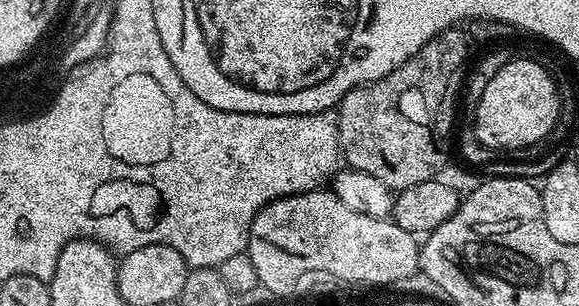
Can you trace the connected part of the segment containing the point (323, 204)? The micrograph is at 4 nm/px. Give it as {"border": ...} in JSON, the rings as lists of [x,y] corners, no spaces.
{"border":[[[330,189],[305,191],[299,195],[289,195],[283,199],[272,201],[266,207],[260,209],[260,213],[254,218],[250,226],[250,241],[248,244],[248,254],[255,271],[262,271],[259,284],[270,283],[270,255],[274,255],[274,247],[282,247],[282,251],[290,251],[290,255],[294,255],[294,259],[302,259],[302,267],[326,267],[326,271],[334,271],[334,275],[346,275],[346,281],[360,281],[364,285],[370,285],[370,283],[402,283],[405,279],[412,278],[414,274],[417,276],[420,271],[420,243],[415,235],[400,229],[400,225],[396,225],[390,219],[368,217],[364,213],[356,213],[352,209],[348,209],[348,205],[344,205],[344,201],[340,201],[340,197],[336,197],[333,190]]]}

